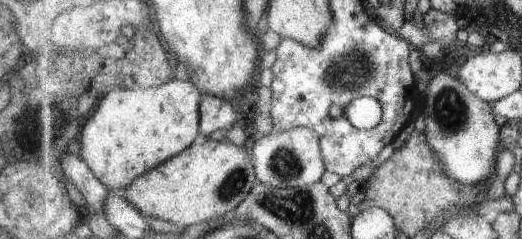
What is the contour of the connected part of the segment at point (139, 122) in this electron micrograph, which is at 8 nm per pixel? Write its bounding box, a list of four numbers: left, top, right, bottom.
[78,77,201,190]

